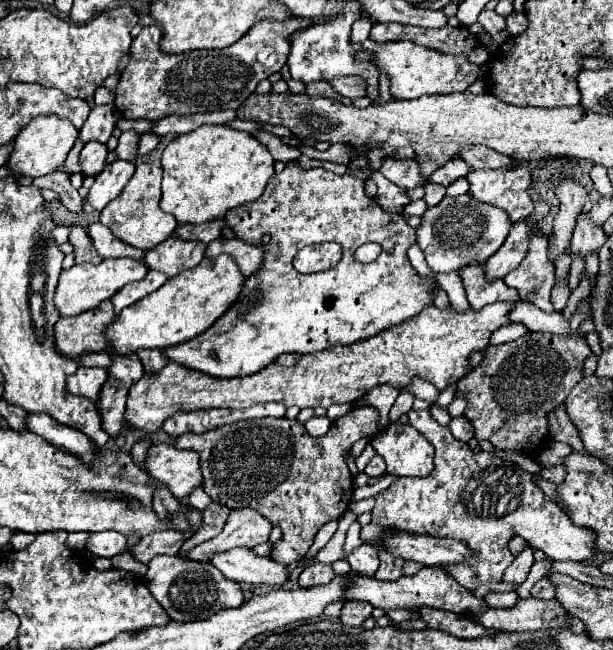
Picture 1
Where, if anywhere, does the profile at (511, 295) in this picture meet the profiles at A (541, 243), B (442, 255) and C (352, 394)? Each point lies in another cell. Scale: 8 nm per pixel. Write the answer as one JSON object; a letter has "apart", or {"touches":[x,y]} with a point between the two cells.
{"A":{"touches":[513,289]},"B":{"touches":[471,264]},"C":{"touches":[492,303]}}

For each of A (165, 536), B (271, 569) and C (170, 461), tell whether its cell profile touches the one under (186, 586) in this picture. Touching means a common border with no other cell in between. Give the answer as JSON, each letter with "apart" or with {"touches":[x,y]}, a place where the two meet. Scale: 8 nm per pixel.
{"A":{"touches":[163,554]},"B":{"touches":[222,573]},"C":"apart"}

